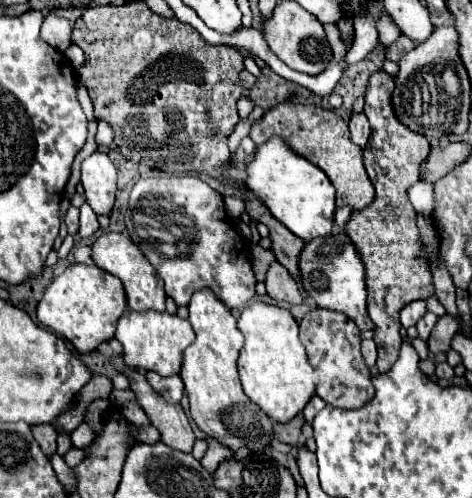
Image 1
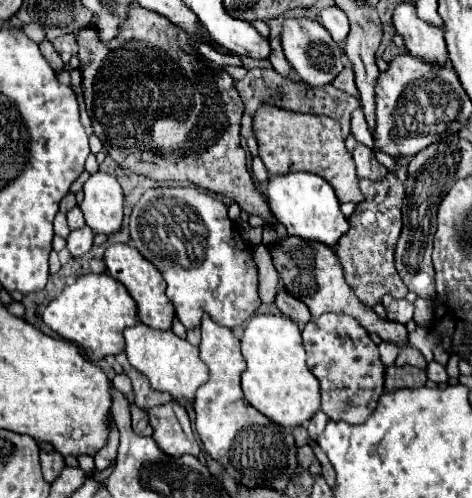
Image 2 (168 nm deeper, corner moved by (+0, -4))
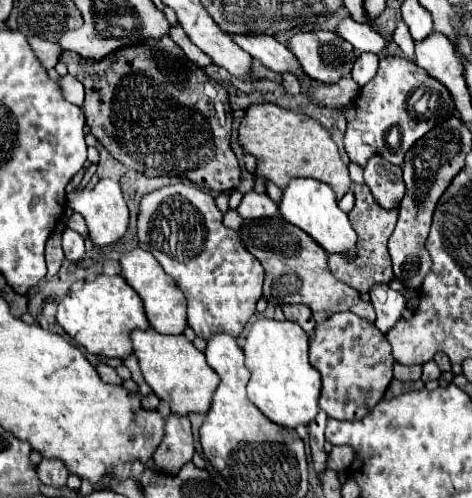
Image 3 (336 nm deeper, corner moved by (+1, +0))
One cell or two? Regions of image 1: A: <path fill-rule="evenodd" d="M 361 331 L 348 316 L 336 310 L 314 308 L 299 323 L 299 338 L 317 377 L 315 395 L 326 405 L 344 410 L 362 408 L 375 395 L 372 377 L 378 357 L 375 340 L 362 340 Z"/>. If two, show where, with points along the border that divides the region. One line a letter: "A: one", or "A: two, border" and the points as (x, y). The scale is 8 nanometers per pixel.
A: two, border (363, 340), (360, 345), (362, 357), (364, 362), (373, 370)

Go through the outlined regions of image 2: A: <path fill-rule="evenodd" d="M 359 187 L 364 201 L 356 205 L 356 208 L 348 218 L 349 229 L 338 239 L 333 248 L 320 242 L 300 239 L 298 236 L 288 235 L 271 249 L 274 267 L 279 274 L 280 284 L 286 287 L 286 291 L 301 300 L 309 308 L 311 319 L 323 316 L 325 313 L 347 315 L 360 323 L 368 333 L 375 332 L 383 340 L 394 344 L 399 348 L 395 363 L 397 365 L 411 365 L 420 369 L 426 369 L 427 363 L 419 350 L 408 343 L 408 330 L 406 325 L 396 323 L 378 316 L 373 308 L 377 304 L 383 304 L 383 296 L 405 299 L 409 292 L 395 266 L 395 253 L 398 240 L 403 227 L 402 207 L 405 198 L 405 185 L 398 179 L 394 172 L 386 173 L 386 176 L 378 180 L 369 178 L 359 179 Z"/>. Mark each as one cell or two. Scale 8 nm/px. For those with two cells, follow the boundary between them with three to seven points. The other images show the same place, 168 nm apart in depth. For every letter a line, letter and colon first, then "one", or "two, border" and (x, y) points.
A: two, border (334, 248), (337, 258), (343, 267), (344, 279), (354, 294), (372, 308)

